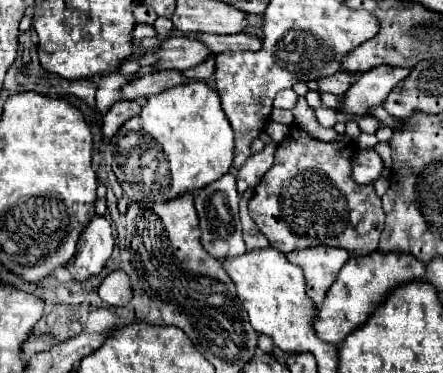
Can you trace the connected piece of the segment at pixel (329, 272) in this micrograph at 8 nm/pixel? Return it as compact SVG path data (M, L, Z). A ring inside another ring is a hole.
M315 247L315 249L299 249L287 253L287 261L299 265L305 273L307 281L307 295L321 305L329 287L337 279L337 273L349 259L345 249L331 249L331 247Z

